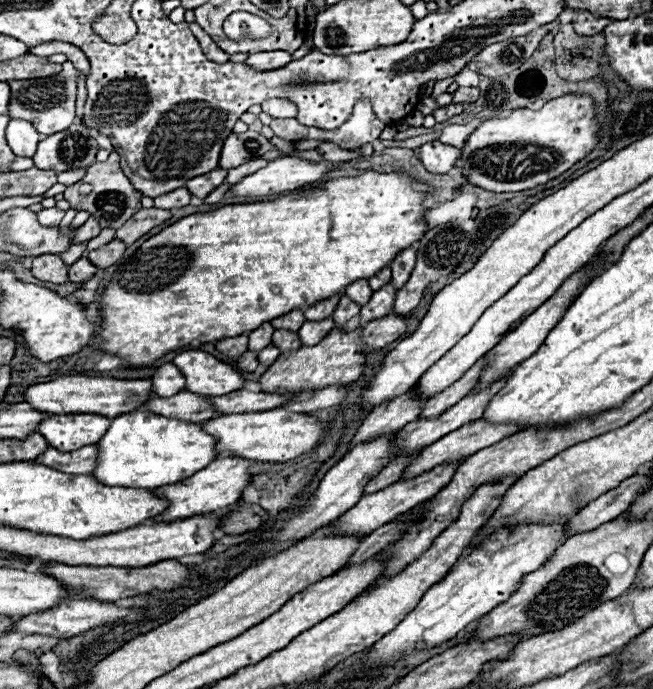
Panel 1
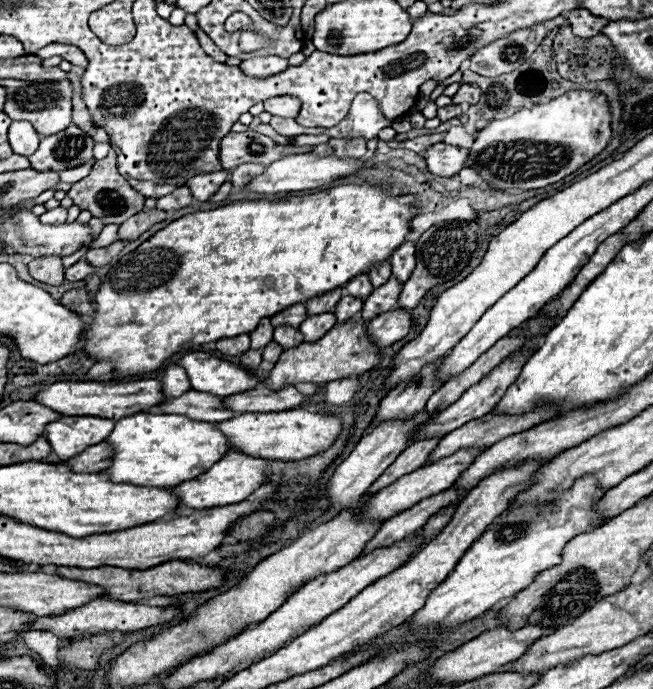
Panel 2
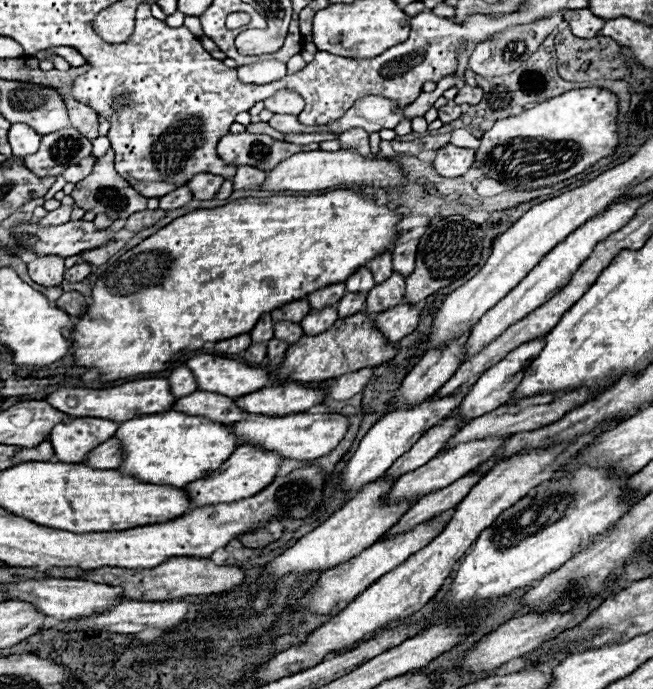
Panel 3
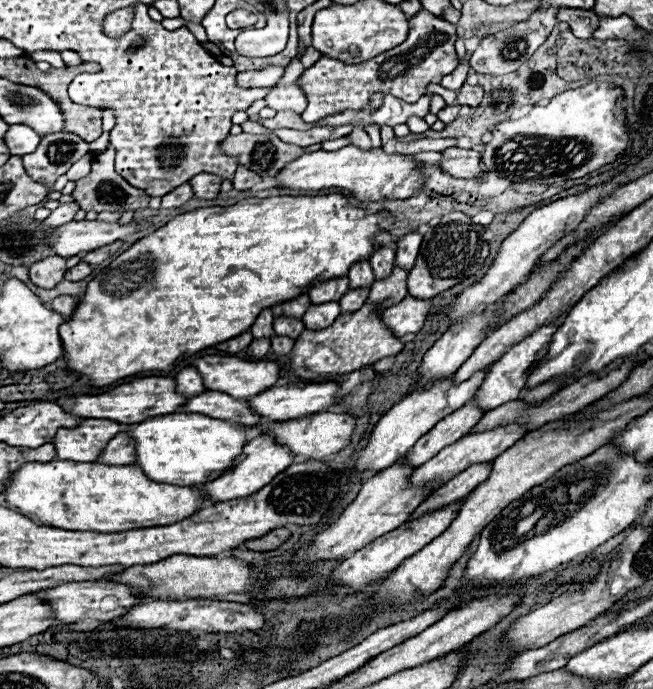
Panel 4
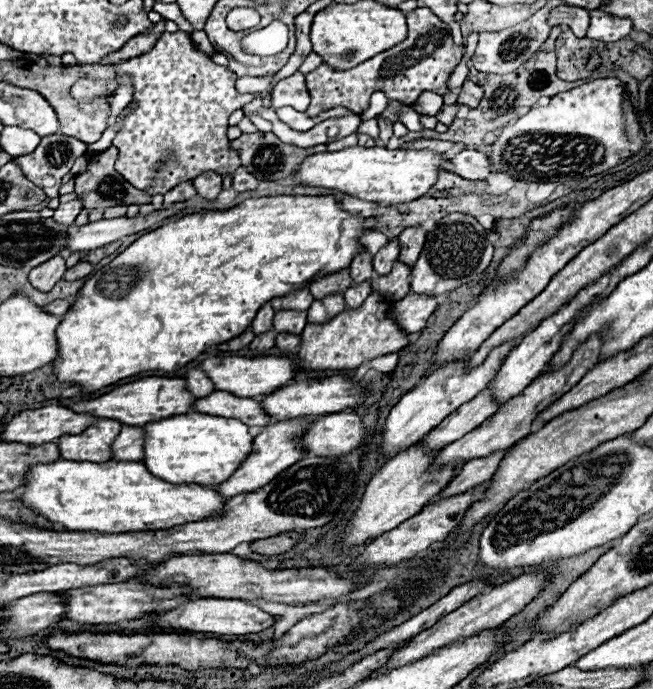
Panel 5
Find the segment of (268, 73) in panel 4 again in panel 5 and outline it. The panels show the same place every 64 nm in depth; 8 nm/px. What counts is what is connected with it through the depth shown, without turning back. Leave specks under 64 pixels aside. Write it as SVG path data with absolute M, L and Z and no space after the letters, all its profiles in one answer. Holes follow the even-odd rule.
M272 76L270 78L238 78L236 80L236 90L240 94L256 94L256 92L264 92L268 88L268 84L272 82Z

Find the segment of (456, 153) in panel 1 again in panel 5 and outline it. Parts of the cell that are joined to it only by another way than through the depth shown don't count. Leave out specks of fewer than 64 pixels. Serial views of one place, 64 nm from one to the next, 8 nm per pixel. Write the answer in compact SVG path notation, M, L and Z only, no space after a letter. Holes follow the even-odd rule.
M462 150L450 158L450 168L466 180L486 180L492 174L490 158L478 150Z

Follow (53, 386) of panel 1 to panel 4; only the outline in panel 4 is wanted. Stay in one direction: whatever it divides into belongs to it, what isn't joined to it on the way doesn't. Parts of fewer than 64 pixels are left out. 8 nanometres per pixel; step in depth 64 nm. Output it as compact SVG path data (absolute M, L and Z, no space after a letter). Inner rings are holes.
M140 378L130 384L122 384L112 388L110 392L98 394L98 396L82 396L82 394L66 394L58 398L58 404L76 416L82 418L108 418L116 420L120 424L138 424L140 420L148 420L152 416L166 416L168 412L178 412L186 404L186 396L176 392L176 380L174 378Z

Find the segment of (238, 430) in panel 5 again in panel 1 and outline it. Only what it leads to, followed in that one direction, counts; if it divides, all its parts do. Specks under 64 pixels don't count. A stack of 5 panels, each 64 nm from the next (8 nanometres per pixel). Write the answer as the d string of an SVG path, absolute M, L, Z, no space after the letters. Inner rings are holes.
M136 410L112 420L108 432L98 442L100 458L92 474L108 486L154 490L186 480L206 468L212 460L216 460L216 444L218 440L204 432L200 424L158 416L148 410Z

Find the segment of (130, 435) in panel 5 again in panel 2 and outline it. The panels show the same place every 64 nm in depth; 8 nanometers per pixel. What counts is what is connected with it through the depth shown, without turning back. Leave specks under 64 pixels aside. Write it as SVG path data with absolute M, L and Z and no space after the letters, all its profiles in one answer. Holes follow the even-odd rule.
M108 442L94 444L94 446L86 448L84 452L80 452L78 456L70 458L68 462L62 462L56 458L56 454L50 454L48 462L66 464L66 466L74 468L74 472L100 472L112 464L112 446Z

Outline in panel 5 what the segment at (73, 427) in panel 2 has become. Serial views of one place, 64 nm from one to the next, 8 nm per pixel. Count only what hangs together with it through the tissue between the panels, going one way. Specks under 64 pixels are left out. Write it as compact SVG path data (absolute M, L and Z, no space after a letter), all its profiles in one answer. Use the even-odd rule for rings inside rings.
M100 420L82 434L68 434L58 440L62 460L90 460L108 462L112 460L112 444L122 430L118 420Z

